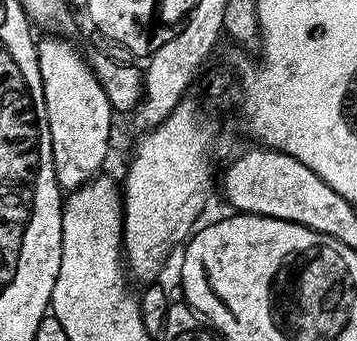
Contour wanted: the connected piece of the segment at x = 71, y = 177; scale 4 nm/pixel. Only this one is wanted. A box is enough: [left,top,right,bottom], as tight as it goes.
[37,35,115,191]

